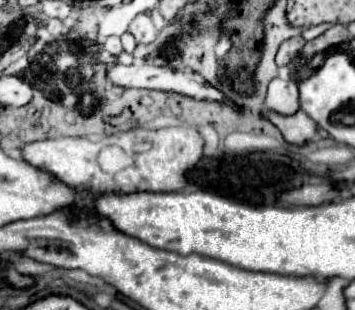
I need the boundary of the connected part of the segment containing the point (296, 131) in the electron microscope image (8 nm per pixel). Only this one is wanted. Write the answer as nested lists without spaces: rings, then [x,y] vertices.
[[[303,110],[293,116],[281,116],[275,112],[265,112],[265,116],[283,132],[285,140],[291,144],[305,144],[317,134],[317,124]]]

